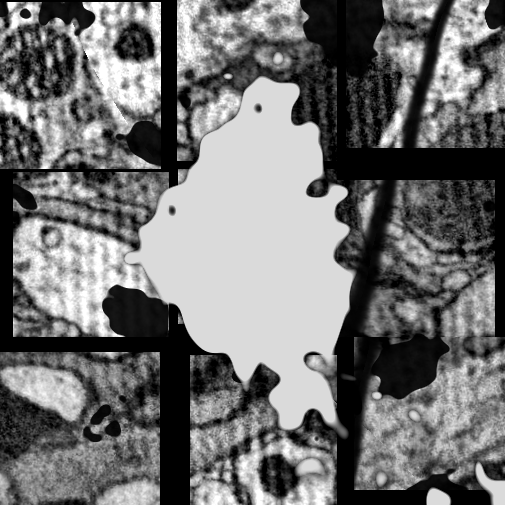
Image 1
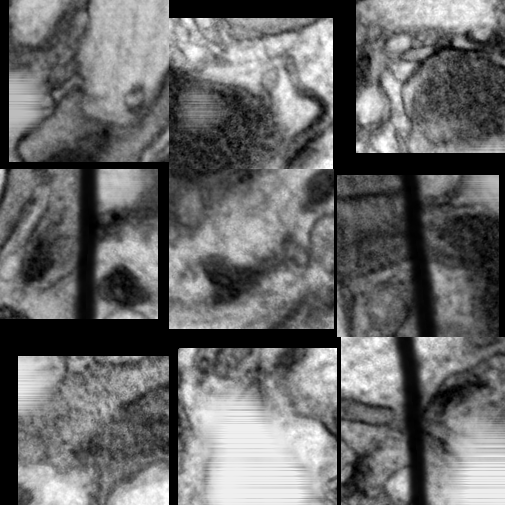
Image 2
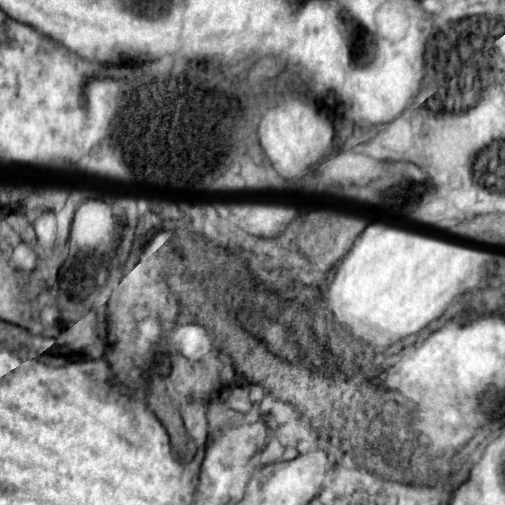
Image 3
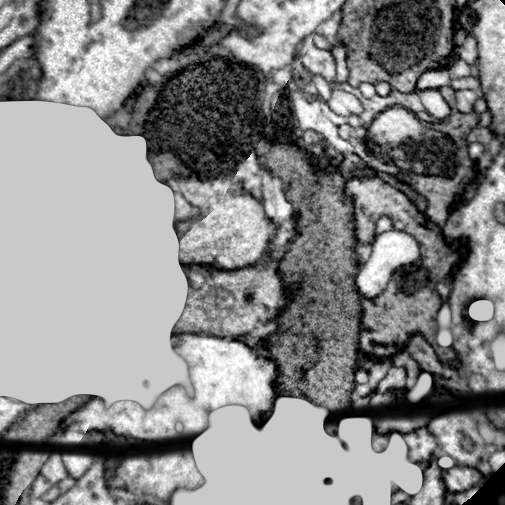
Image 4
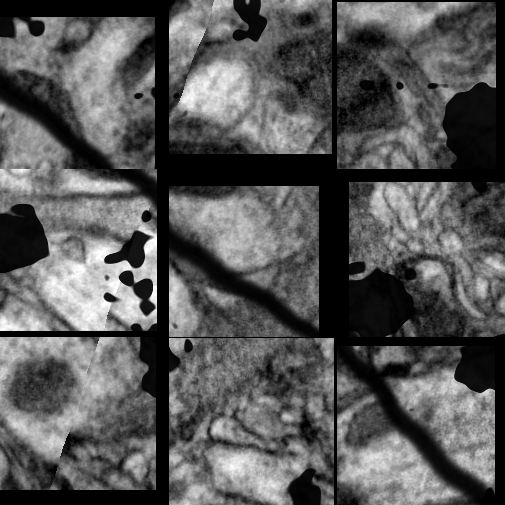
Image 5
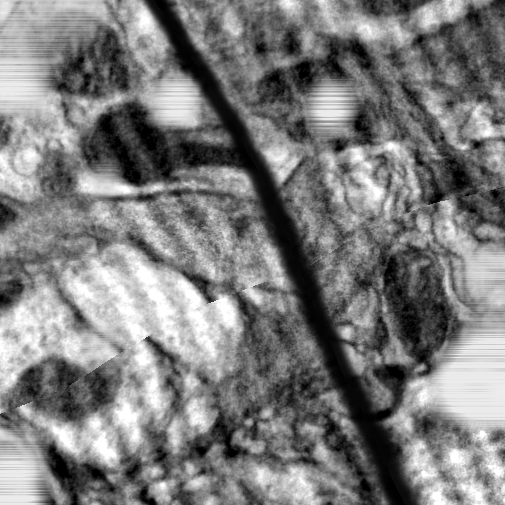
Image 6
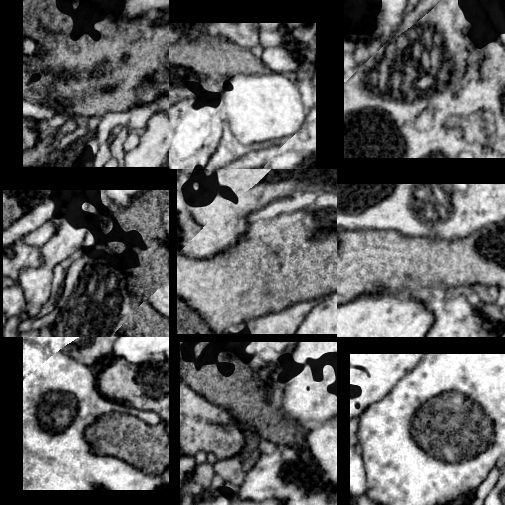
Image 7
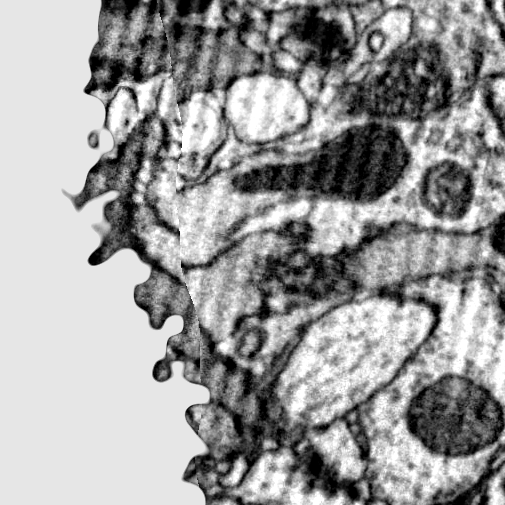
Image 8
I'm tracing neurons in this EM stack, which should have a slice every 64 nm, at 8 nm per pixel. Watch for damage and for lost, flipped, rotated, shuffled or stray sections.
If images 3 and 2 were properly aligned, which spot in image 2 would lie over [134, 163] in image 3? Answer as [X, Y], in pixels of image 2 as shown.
[232, 92]

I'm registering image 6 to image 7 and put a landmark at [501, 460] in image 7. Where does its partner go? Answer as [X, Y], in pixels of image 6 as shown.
[21, 422]

